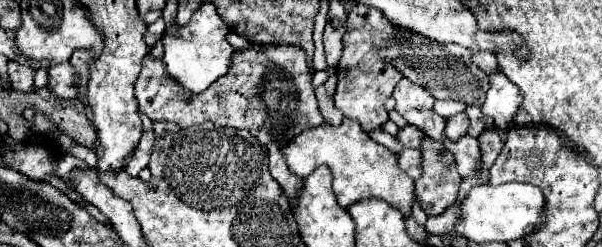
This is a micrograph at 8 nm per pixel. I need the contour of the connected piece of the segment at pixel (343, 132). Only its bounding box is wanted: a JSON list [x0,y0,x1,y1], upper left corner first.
[282,119,414,217]

